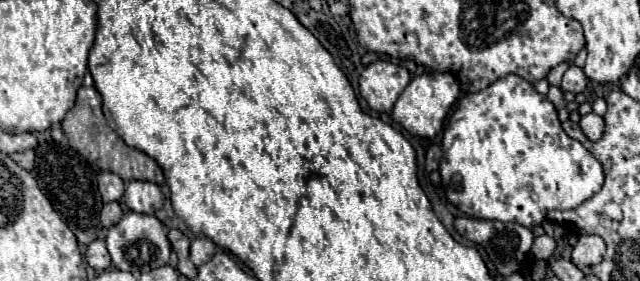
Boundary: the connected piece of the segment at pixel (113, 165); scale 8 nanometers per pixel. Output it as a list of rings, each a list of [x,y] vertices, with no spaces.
[[[81,87],[77,91],[77,103],[75,107],[65,115],[63,119],[63,133],[69,139],[69,145],[79,151],[89,163],[95,163],[101,171],[113,171],[123,181],[131,179],[143,179],[153,181],[157,185],[165,185],[165,175],[157,161],[153,161],[147,153],[127,147],[107,125],[103,111],[101,111],[101,97],[93,87]]]

